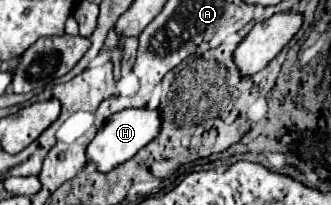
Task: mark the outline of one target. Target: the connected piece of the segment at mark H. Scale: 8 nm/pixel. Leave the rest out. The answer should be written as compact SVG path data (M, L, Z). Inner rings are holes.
M124 109L120 113L110 115L110 119L104 123L102 129L98 129L96 137L88 145L88 163L96 163L98 171L110 171L116 165L128 161L134 157L144 145L148 145L152 139L158 137L162 125L162 111L160 109Z

